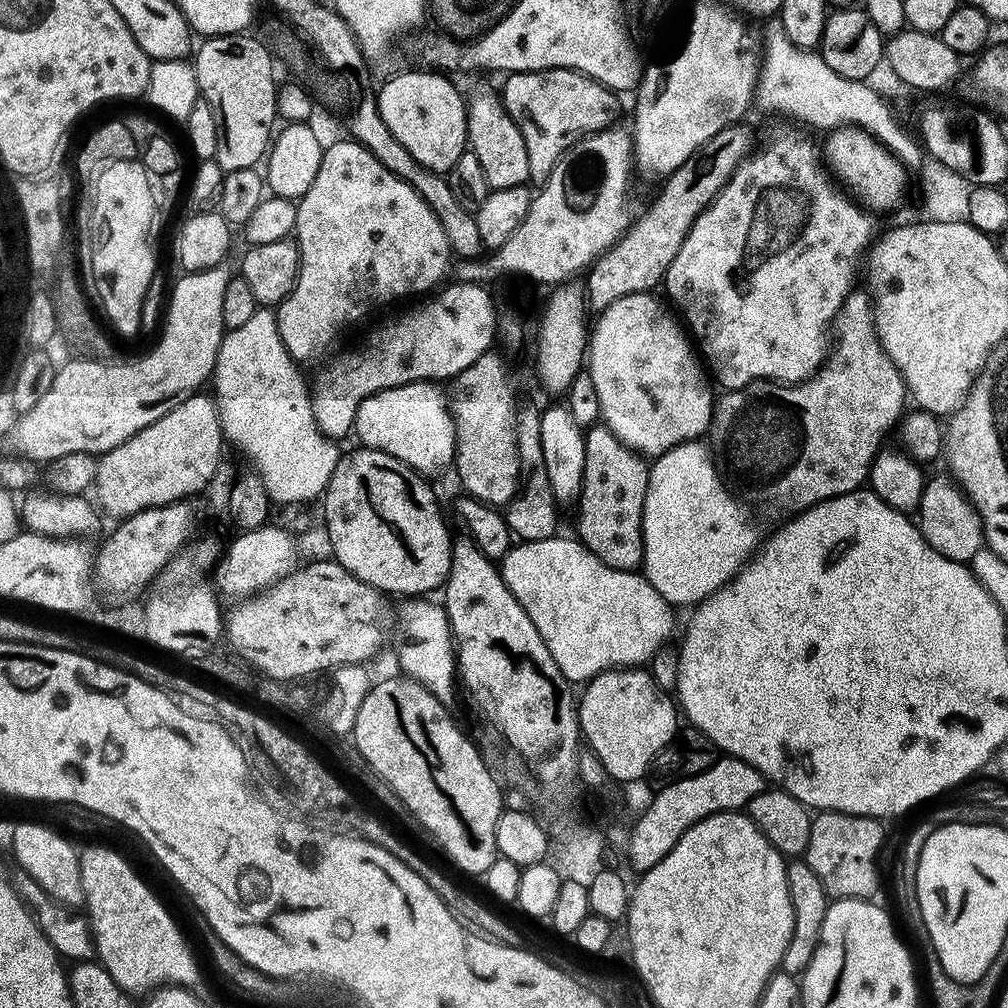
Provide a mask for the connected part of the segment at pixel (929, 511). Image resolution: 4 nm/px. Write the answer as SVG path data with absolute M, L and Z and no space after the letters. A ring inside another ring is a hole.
M947 475L936 476L924 485L924 493L920 499L918 509L918 527L924 540L938 554L951 560L970 562L978 550L985 547L984 523L976 512L976 507L964 495L964 489L956 483L955 479ZM948 479L948 480L947 480Z

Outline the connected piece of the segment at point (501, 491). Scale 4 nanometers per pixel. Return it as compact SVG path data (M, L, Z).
M489 350L474 366L466 366L455 376L450 387L450 407L456 422L454 473L472 499L503 509L514 498L519 484L518 403L508 364L496 350Z

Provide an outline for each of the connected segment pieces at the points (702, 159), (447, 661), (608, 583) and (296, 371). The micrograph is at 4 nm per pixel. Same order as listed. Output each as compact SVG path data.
M743 123L730 125L726 130L714 134L710 142L706 142L694 155L686 158L686 162L682 162L682 166L678 166L678 170L674 170L672 175L663 181L664 189L657 194L656 201L640 217L637 215L628 226L627 232L596 259L587 273L589 276L588 282L586 281L587 303L593 309L596 307L596 310L603 310L618 302L618 298L626 298L630 294L639 292L651 293L656 290L652 288L659 289L663 285L666 270L670 262L674 262L674 254L678 254L698 214L702 214L705 208L711 206L712 199L728 185L728 180L734 174L736 167L753 151L752 132L744 127Z
M412 598L400 608L400 645L396 656L400 659L399 671L411 676L430 690L443 702L451 705L458 692L458 673L456 671L456 650L452 639L452 628L448 625L448 614L439 603L427 604L427 599Z
M563 534L546 537L544 540L525 540L509 548L499 561L500 577L506 582L510 594L518 598L522 610L530 614L530 622L542 634L542 642L554 654L558 670L570 682L593 680L599 672L611 668L635 668L651 661L655 652L669 643L676 628L673 605L668 604L650 586L650 582L639 571L623 572L606 566L579 539L567 540Z
M264 306L257 307L254 314L250 314L250 318L247 320L241 328L233 328L225 331L224 341L220 343L220 349L218 350L218 358L216 359L216 371L214 373L214 385L216 384L216 392L214 391L214 399L216 401L217 408L220 409L220 426L221 431L224 433L225 439L232 445L232 443L240 448L253 462L251 464L253 469L263 478L264 485L268 492L268 497L273 503L279 505L301 505L308 504L310 500L316 498L319 499L325 489L328 487L330 476L334 472L334 466L341 458L340 450L338 450L337 444L333 439L324 435L324 432L317 425L317 420L314 418L312 397L310 393L310 384L304 381L301 365L297 364L292 356L286 350L286 346L282 342L280 337L280 331L278 330L278 322L276 321L276 313L270 307L264 308Z

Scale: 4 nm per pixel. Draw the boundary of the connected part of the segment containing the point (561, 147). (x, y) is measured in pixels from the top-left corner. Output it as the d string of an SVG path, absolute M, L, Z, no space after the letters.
M551 68L541 72L513 72L503 80L502 103L518 130L522 130L528 175L533 181L545 181L561 156L585 136L613 127L617 93L580 72Z

